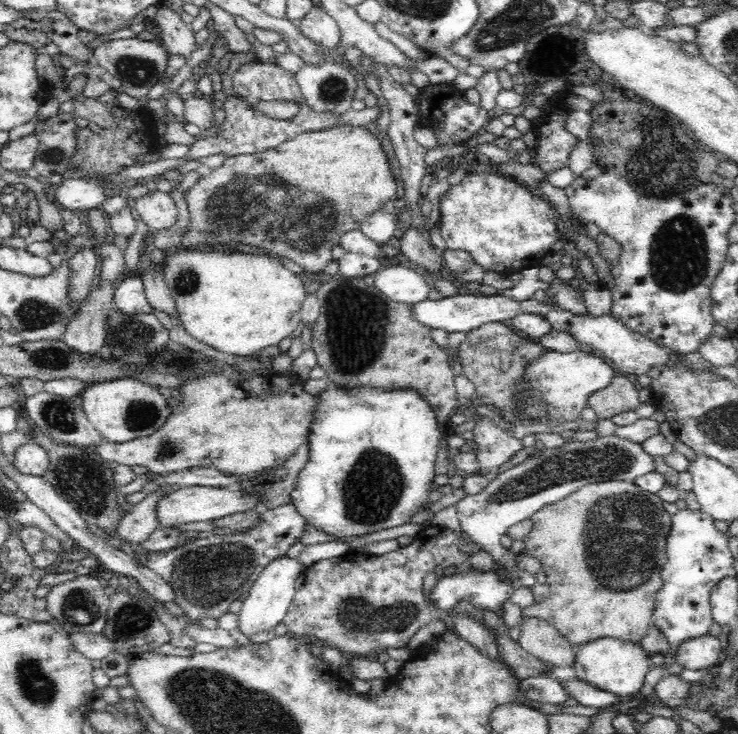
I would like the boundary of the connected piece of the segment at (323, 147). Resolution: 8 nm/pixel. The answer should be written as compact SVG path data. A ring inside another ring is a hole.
M339 124L330 127L330 130L324 129L318 132L305 132L297 135L292 140L288 140L279 146L268 149L264 152L255 152L254 154L238 155L228 157L222 166L212 169L207 175L200 177L195 184L185 192L185 198L188 204L190 223L188 231L177 238L178 248L194 248L194 246L216 246L216 244L264 244L264 248L279 248L288 260L293 260L302 266L306 272L318 273L324 270L330 260L332 260L332 250L335 244L340 242L340 236L349 230L359 229L361 222L370 216L373 212L380 210L384 203L394 198L396 194L396 180L392 178L388 160L384 150L380 148L380 138L364 128L350 126L340 126Z

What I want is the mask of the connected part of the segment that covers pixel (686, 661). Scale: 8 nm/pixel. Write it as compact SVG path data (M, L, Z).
M709 634L687 640L675 650L675 663L690 670L711 668L719 664L722 647L720 640Z

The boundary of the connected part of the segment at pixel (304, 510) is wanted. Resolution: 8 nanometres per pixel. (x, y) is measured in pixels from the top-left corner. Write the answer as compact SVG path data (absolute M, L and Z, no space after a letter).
M331 384L324 392L317 396L315 423L311 425L310 435L307 436L307 445L309 446L309 459L304 469L297 477L294 491L291 493L292 504L304 519L308 526L318 530L324 530L334 536L362 536L368 532L378 532L384 528L394 528L406 524L411 516L429 504L428 495L435 489L433 480L436 476L434 471L434 462L440 438L444 432L438 428L436 412L429 407L424 396L418 391L374 391L373 388L345 388L340 389Z

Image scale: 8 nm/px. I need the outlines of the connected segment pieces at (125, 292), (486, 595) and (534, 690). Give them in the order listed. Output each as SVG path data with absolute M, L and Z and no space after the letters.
M128 273L117 282L114 288L113 304L116 310L127 314L154 311L144 294L143 277L130 276Z
M470 567L468 570L461 570L460 574L442 576L438 579L437 584L433 586L431 598L435 605L449 612L451 608L458 604L461 600L468 601L479 610L492 610L496 615L502 617L502 602L508 600L514 592L514 587L510 583L500 579L494 570L474 569Z
M546 674L522 679L520 688L524 696L527 696L532 702L545 706L563 704L570 697L561 682Z

